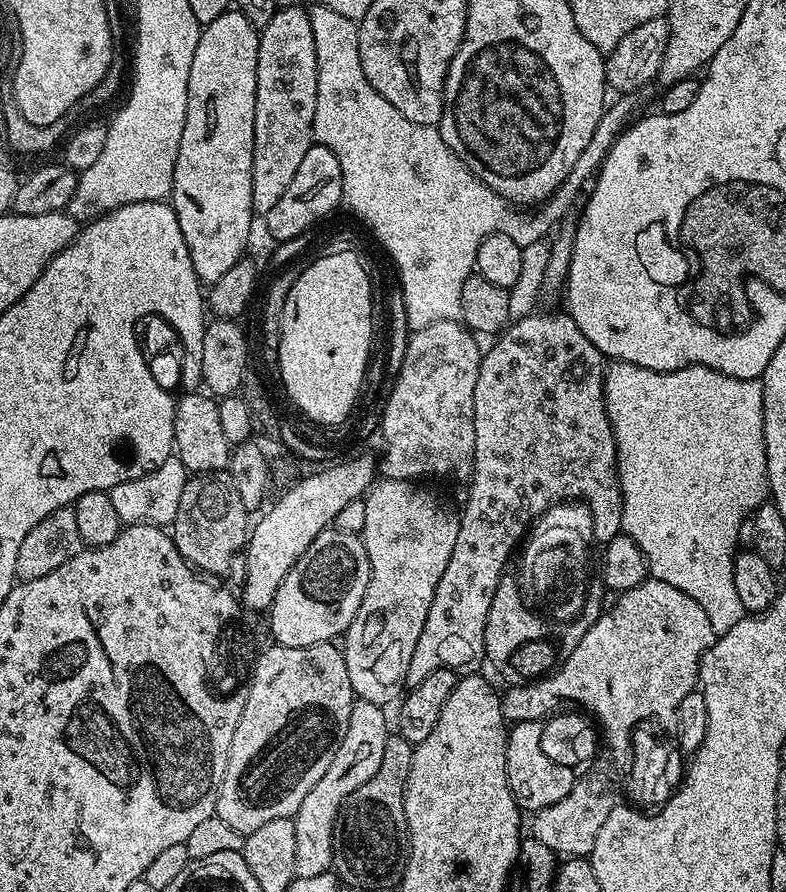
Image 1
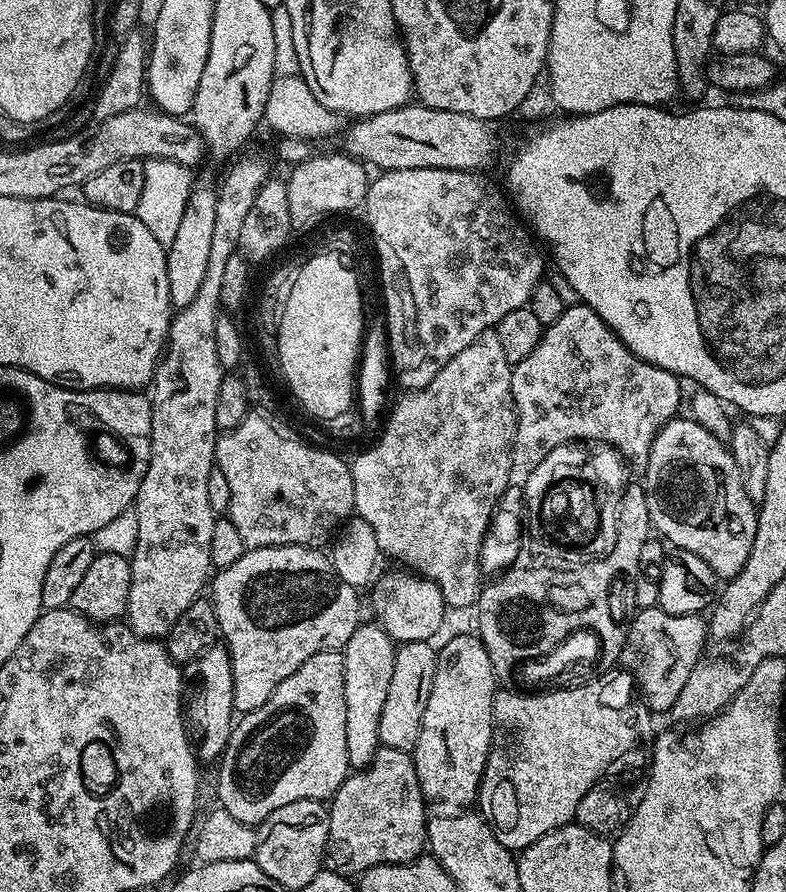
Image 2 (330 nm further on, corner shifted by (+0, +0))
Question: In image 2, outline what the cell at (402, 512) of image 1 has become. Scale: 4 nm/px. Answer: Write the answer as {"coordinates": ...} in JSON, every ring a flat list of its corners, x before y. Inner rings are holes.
{"coordinates":[[411,570,396,571,400,572,388,572,375,581,376,589,372,592,372,604,376,607,375,623,386,630,391,640,400,644,419,640,431,641,432,635,444,624,446,605,442,598,442,590,438,590,434,582]]}

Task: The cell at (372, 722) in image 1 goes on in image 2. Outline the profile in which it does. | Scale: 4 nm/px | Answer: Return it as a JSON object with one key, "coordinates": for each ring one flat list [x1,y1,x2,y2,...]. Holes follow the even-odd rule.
{"coordinates":[[361,622,342,649,346,694,346,758,349,769,359,770,370,766,374,754,382,746,378,721,382,718,382,706,386,706,386,694,390,691,397,647,397,641,391,640,379,624]]}

